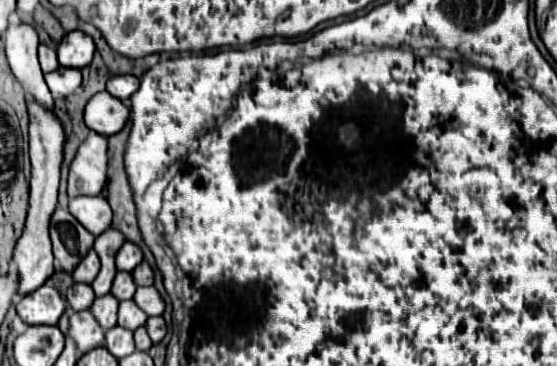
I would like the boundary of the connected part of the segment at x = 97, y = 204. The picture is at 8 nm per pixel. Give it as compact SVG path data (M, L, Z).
M80 195L70 199L70 213L94 235L104 233L112 223L112 211L102 195Z

